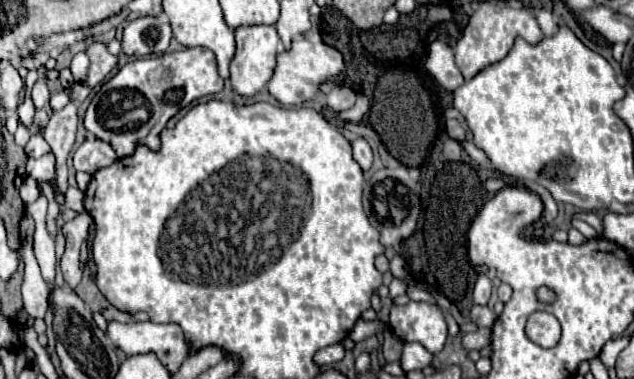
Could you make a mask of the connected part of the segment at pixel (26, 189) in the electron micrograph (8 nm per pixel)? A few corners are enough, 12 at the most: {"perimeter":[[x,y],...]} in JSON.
{"perimeter":[[25,178],[21,198],[31,204],[39,198],[35,178]]}

